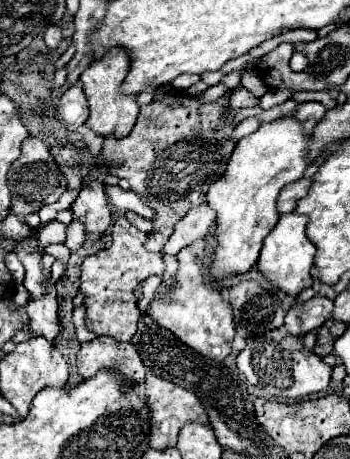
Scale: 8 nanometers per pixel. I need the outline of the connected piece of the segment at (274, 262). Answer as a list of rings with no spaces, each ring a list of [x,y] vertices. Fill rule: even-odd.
[[[297,212],[283,214],[273,228],[273,232],[265,238],[263,250],[257,262],[257,270],[273,284],[279,286],[289,296],[297,296],[301,290],[313,286],[311,278],[311,266],[313,266],[313,256],[315,256],[315,246],[309,242],[305,236],[305,226],[307,226],[307,216],[301,216]]]

